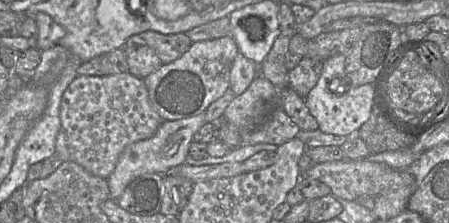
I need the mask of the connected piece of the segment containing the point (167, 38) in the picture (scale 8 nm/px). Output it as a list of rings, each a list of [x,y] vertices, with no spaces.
[[[145,31],[131,36],[125,47],[148,46],[154,50],[162,64],[169,64],[181,57],[191,43],[186,34],[163,35],[155,31]]]

